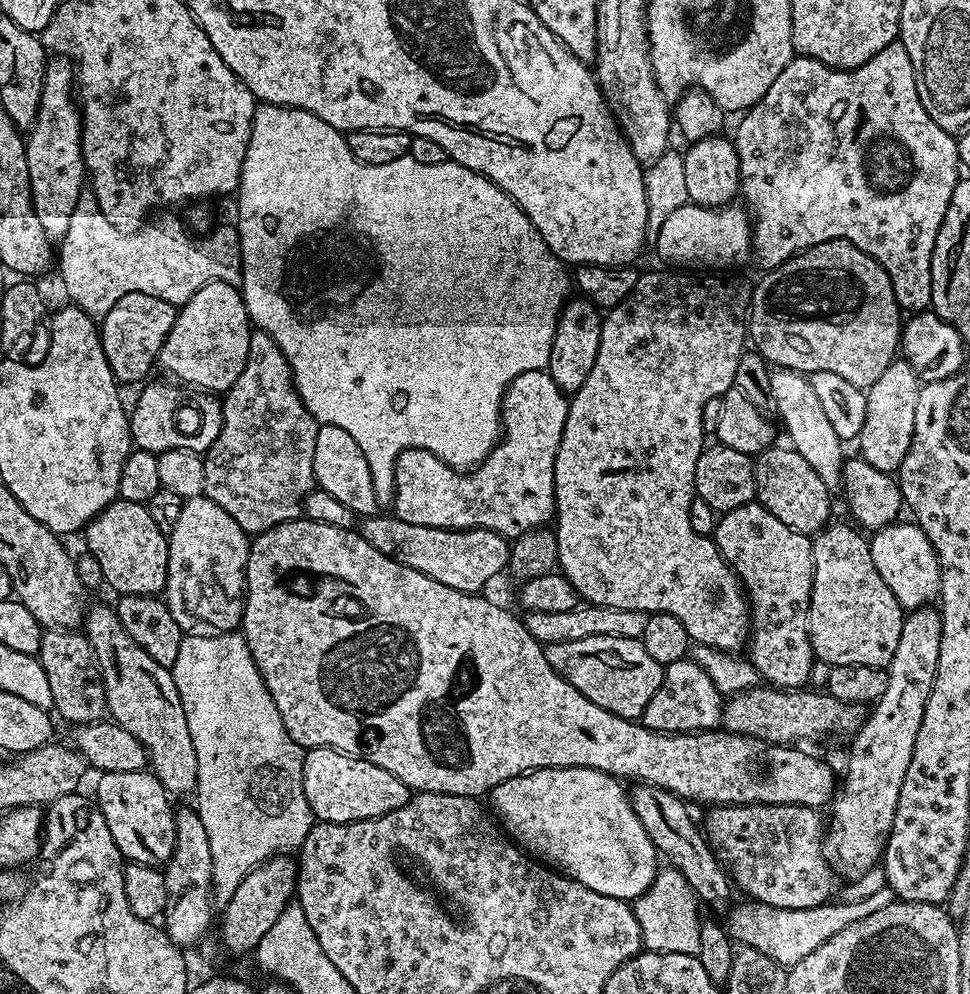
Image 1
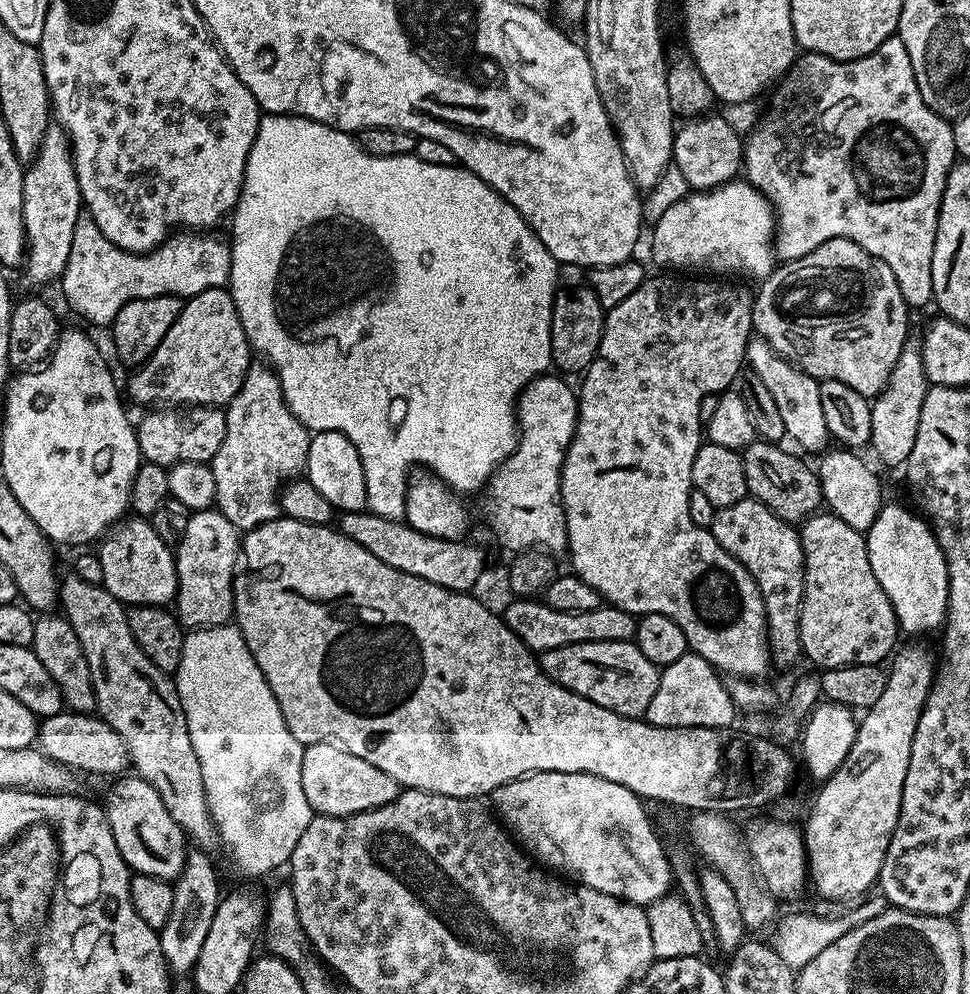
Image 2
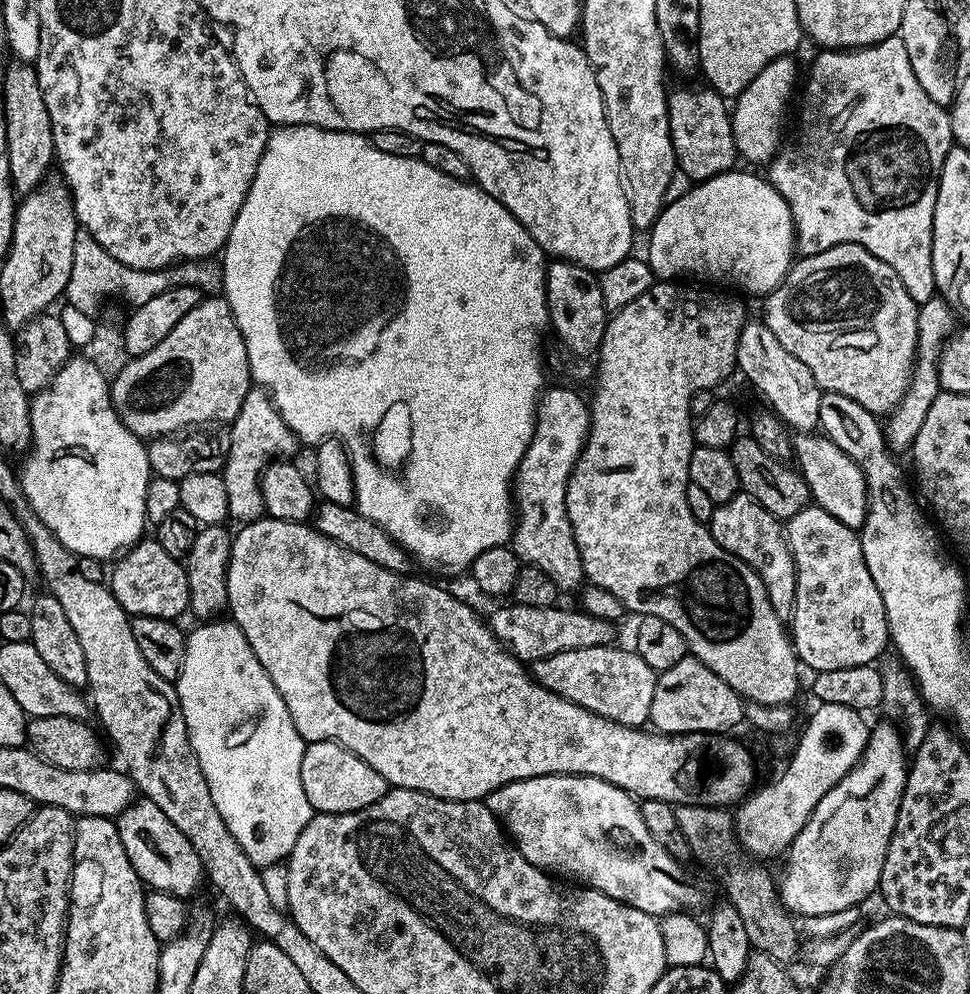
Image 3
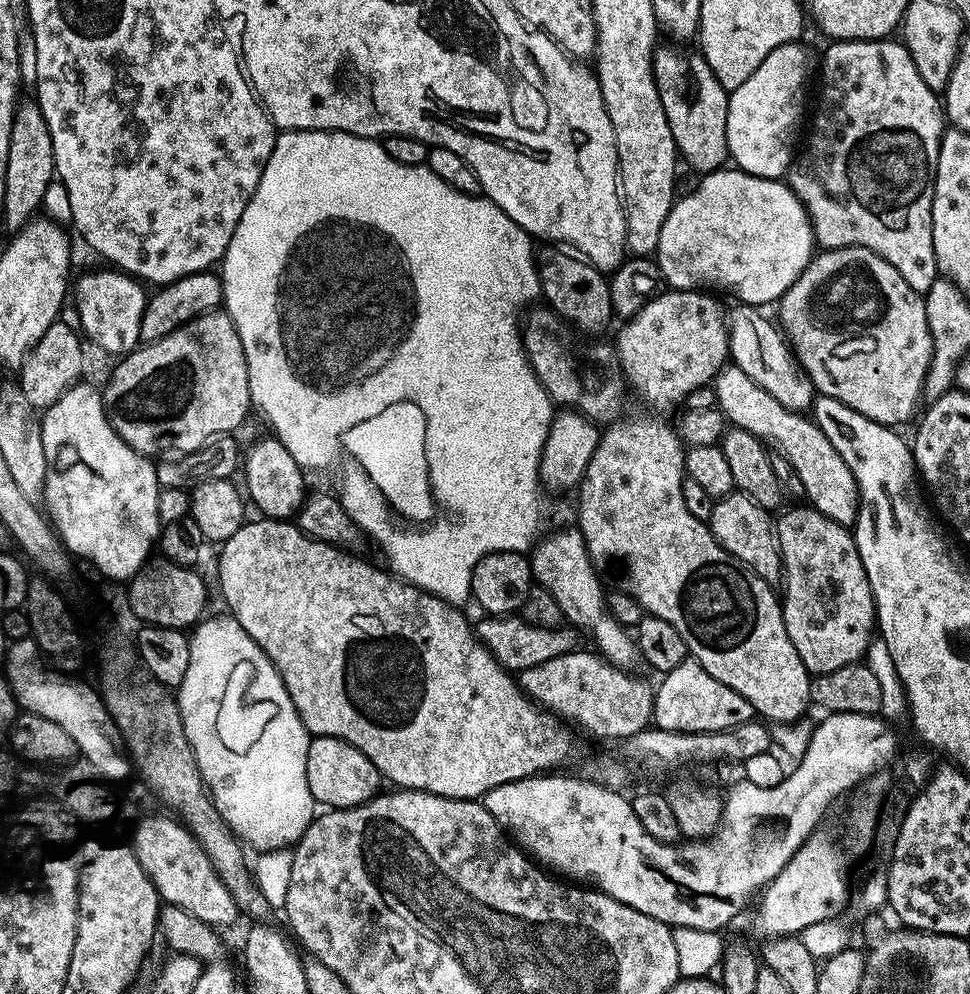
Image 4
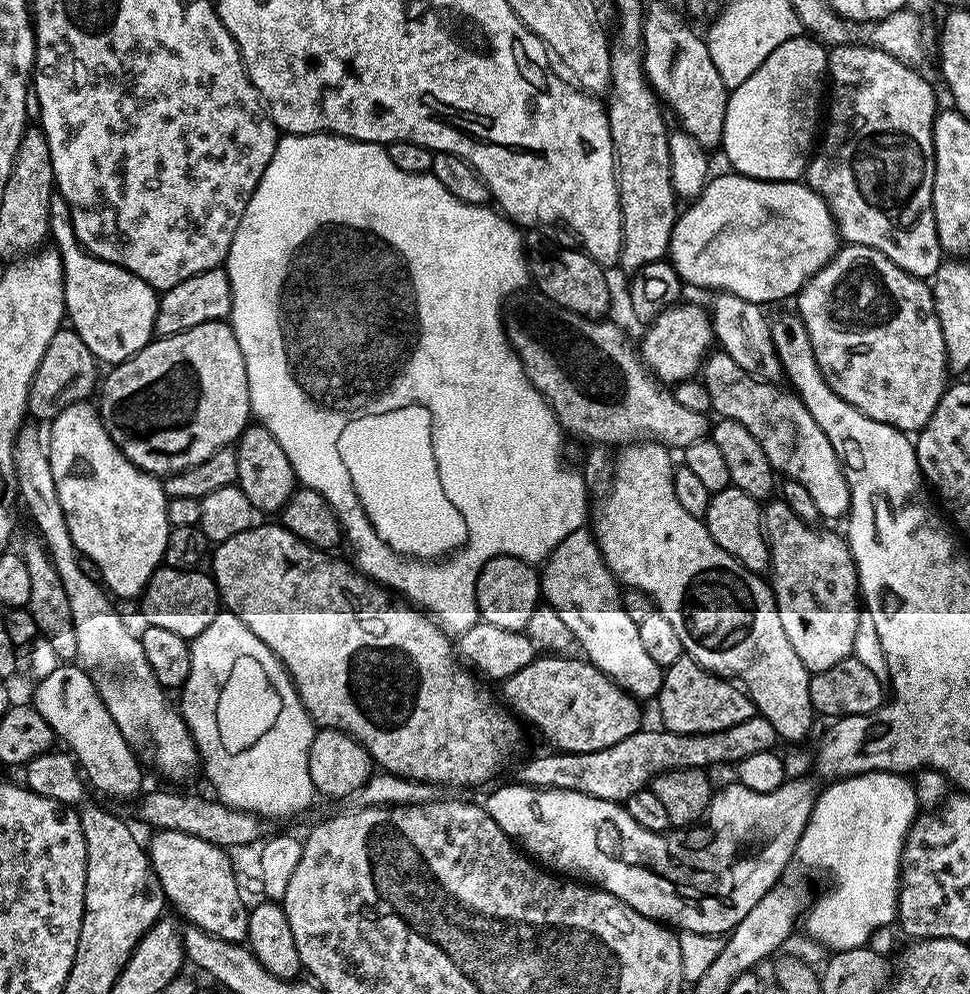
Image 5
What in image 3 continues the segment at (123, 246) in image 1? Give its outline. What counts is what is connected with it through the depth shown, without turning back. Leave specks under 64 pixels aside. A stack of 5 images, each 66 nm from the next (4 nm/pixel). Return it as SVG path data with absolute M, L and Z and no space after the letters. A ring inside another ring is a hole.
M80 228L75 236L74 262L71 263L70 281L67 283L64 298L78 313L90 316L97 312L104 298L120 296L128 305L136 307L150 302L155 295L182 284L199 288L208 294L215 293L223 287L223 265L216 260L189 260L173 265L170 269L135 270L106 253L105 248L98 246L98 242L89 232Z

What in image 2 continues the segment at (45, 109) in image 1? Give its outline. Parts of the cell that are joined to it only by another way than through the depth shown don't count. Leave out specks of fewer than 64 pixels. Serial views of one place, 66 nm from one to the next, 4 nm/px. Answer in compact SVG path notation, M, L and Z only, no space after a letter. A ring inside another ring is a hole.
M49 126L38 154L27 165L22 186L22 218L26 241L26 263L22 272L32 284L59 281L66 270L73 245L74 226L82 217L78 174L72 161L72 146L59 126Z

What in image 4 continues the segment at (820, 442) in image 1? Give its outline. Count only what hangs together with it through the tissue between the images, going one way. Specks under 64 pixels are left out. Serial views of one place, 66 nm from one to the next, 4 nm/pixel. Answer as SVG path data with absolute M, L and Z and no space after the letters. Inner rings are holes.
M737 303L736 309L727 313L728 318L728 354L731 363L740 368L766 394L778 398L782 406L795 412L807 413L811 409L818 393L812 386L812 379L800 367L787 339L781 329L763 316L759 307Z

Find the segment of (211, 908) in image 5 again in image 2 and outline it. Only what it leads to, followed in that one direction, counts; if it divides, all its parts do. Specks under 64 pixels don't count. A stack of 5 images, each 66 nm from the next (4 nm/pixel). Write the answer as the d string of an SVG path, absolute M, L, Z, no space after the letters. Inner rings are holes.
M124 774L115 784L110 792L108 804L106 803L106 811L114 842L118 842L122 858L133 873L169 882L175 881L189 859L188 848L190 849L189 841L178 822L170 818L170 810L162 806L162 798L158 798L158 790L154 790L150 782L135 774Z

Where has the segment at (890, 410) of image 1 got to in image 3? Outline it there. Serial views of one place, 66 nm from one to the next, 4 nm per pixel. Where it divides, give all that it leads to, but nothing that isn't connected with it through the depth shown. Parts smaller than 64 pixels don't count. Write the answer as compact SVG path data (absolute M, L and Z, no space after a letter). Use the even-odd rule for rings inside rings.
M938 294L931 296L925 304L919 305L918 342L916 343L916 361L912 367L912 377L908 383L902 402L893 412L889 412L883 421L884 440L893 453L907 453L912 443L918 438L918 430L922 430L922 422L926 422L926 414L930 406L934 406L934 398L939 396L942 389L938 378L938 362L940 351L954 331L954 313L948 303Z

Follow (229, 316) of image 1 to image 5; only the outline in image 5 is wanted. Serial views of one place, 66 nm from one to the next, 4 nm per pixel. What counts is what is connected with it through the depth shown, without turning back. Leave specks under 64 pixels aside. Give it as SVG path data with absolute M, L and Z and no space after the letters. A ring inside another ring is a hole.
M223 320L202 322L202 326L194 326L190 330L182 330L178 334L154 338L146 347L138 350L138 354L134 354L130 359L115 365L109 372L112 373L105 378L104 385L102 385L102 380L98 388L100 421L102 421L104 429L110 434L110 438L116 443L118 450L122 452L124 457L134 466L138 466L142 471L149 472L151 476L157 478L170 476L174 472L185 472L188 468L206 462L206 458L210 458L210 454L214 454L219 448L235 445L244 429L249 427L250 421L253 419L252 403L248 393L248 379L246 378L246 362L242 358L242 350L238 346L238 338L234 334L231 323Z

